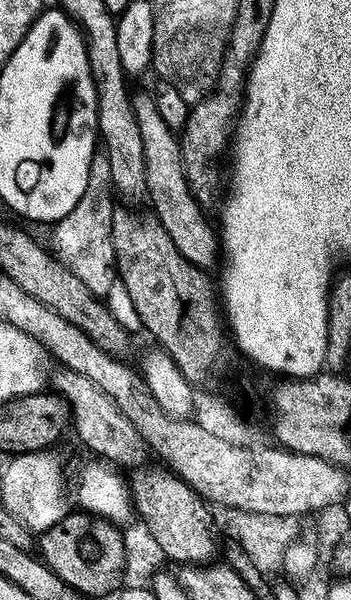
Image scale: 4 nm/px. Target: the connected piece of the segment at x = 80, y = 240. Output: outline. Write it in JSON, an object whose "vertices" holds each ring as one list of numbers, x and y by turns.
{"vertices":[[97,151,92,154,92,162,88,168,86,191,82,191,82,199,78,199,74,211,55,222,53,229,56,230,52,233,50,249,57,261,62,262,70,271,74,271,78,279,82,279,86,291,101,299,107,298,107,293,118,285,116,248,112,238,112,220,117,208,110,175,110,159,107,153]]}

